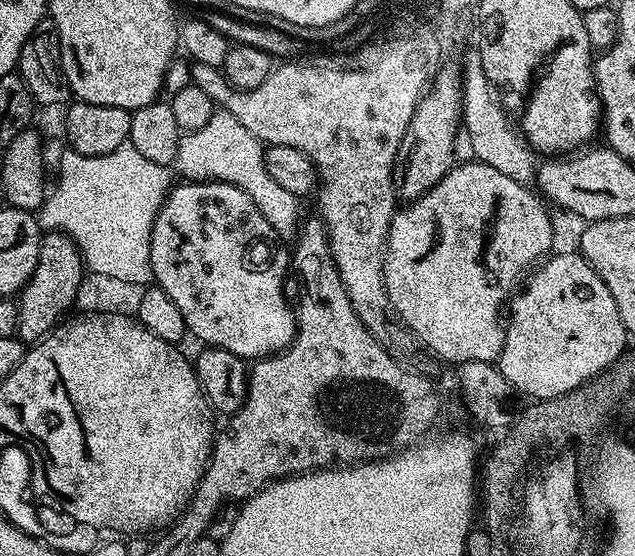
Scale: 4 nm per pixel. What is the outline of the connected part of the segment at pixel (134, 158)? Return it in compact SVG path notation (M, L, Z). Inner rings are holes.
M128 141L117 145L117 149L113 149L113 153L101 153L100 155L82 155L70 149L64 150L64 155L59 159L59 180L55 183L55 188L50 188L49 194L44 198L42 207L37 212L37 218L40 228L44 232L62 231L68 235L81 253L83 258L83 266L92 275L104 275L105 277L117 277L121 281L133 281L144 285L152 282L151 273L151 230L153 229L153 221L157 217L157 213L161 209L161 205L167 200L167 193L173 186L170 170L167 167L157 165L153 161L141 157L141 153L137 153L137 149L133 149L133 145Z

